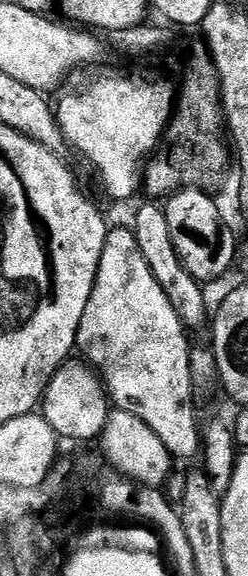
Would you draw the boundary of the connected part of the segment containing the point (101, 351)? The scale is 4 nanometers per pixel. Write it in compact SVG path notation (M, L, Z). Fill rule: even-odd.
M111 226L106 233L106 248L100 257L92 297L88 297L84 317L80 317L76 347L79 352L82 350L81 358L100 376L109 402L117 410L144 421L144 425L148 425L148 429L152 429L152 433L164 441L175 460L190 459L200 451L198 417L193 405L189 371L192 343L186 340L186 335L187 328L182 326L180 317L176 317L172 301L164 297L164 289L160 289L156 277L152 277L152 269L148 269L148 261L144 261L144 253L140 253L140 245L136 245L133 230L129 226Z

